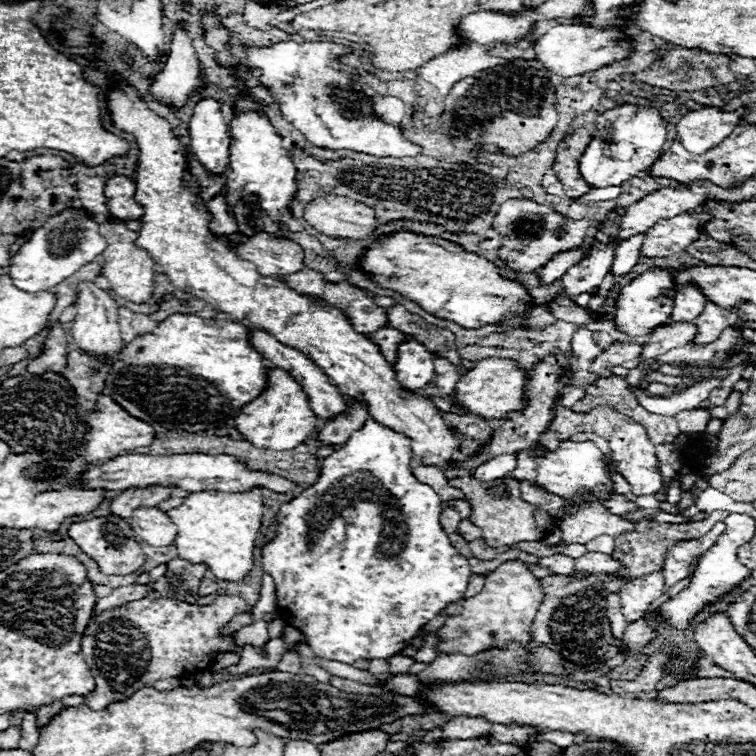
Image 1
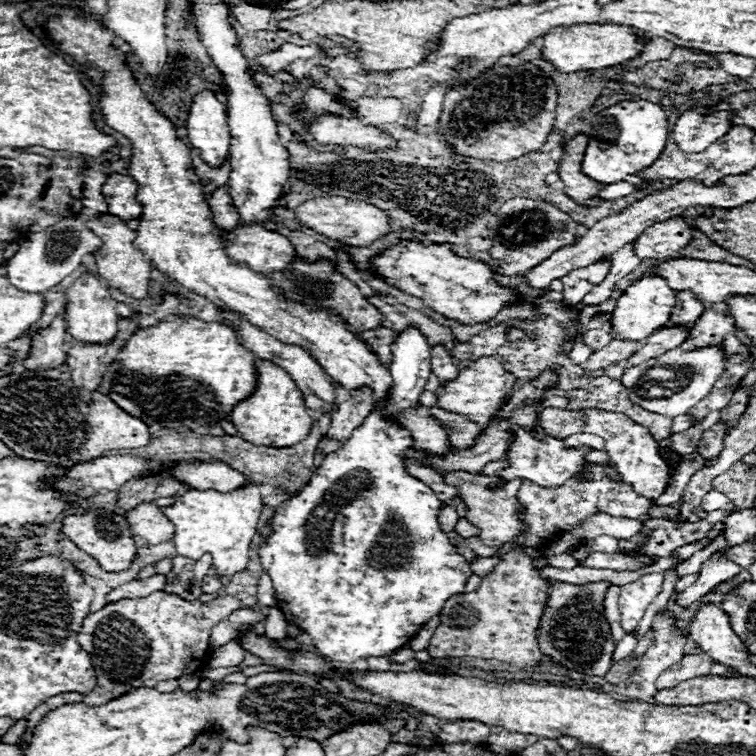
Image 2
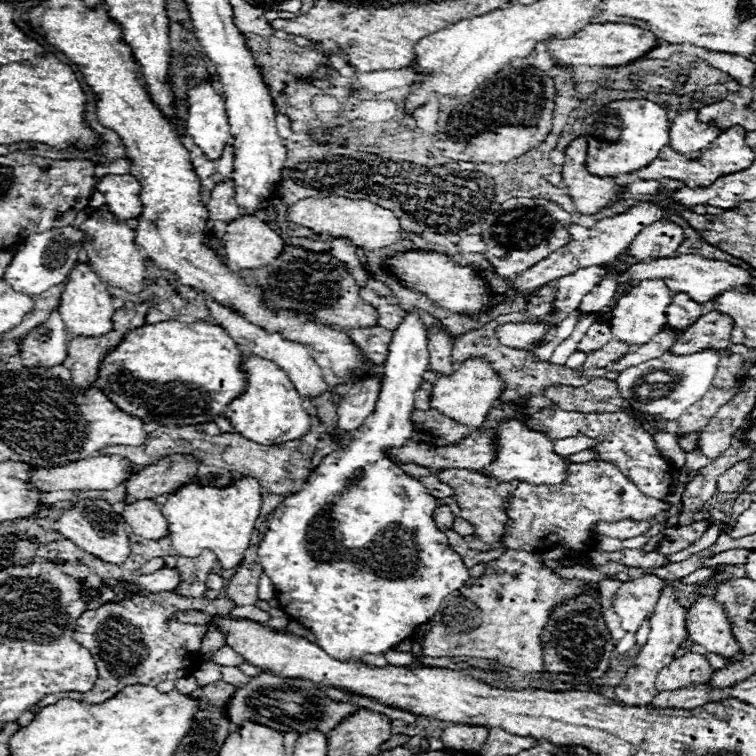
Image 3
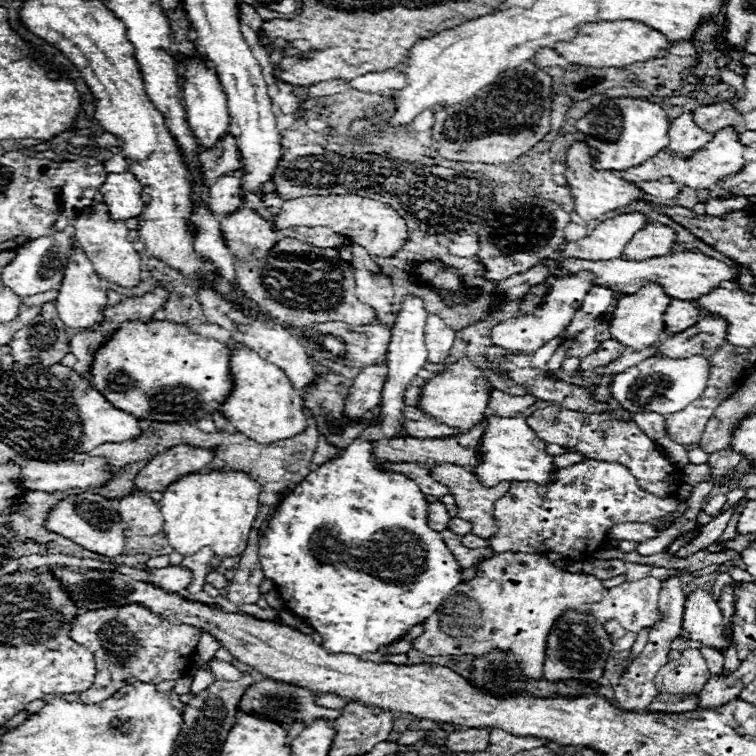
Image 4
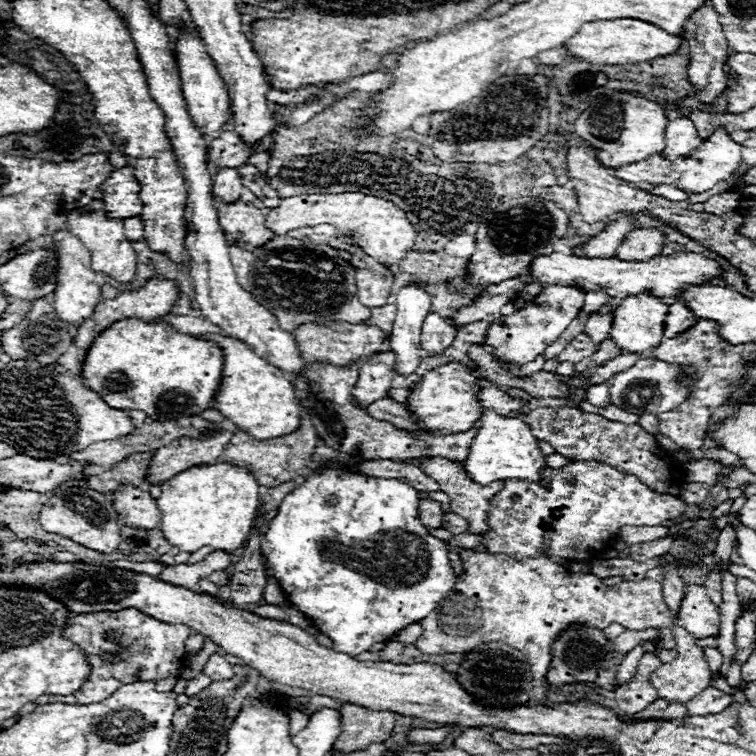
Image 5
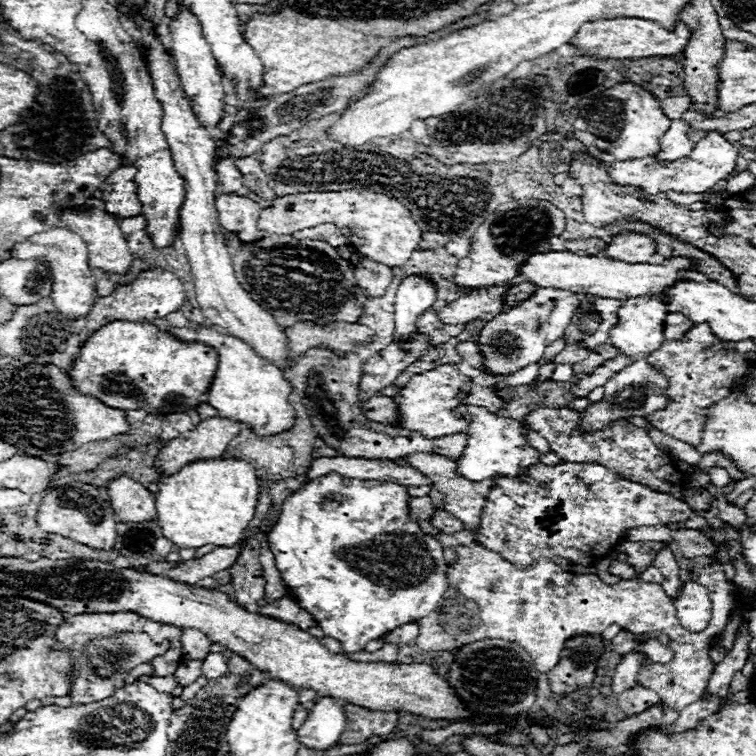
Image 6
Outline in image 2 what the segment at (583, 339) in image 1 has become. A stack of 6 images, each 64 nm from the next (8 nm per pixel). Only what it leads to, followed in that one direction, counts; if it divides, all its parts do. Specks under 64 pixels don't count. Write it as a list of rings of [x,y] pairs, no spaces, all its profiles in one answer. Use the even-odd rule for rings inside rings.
[[[582,338],[576,342],[576,346],[574,346],[574,350],[570,352],[570,360],[574,362],[574,364],[584,364],[586,360],[588,360],[588,356],[592,354],[592,350],[582,342]]]

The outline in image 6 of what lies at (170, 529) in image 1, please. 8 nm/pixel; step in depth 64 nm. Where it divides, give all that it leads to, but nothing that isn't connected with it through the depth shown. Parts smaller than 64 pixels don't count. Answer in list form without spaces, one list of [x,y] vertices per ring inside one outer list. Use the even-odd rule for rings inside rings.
[[[122,474],[108,486],[108,502],[118,514],[120,522],[142,522],[156,520],[154,496],[134,478]]]

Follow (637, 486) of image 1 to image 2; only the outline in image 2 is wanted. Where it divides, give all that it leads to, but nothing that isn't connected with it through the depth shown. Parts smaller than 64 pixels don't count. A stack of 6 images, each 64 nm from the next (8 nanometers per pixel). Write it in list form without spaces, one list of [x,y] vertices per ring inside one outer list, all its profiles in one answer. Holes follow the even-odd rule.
[[[544,408],[538,414],[534,432],[546,434],[558,440],[564,440],[578,432],[588,432],[604,438],[604,452],[608,454],[608,460],[616,466],[618,474],[632,484],[632,488],[646,498],[656,500],[662,496],[670,484],[670,466],[658,452],[658,444],[648,432],[648,428],[636,424],[628,416],[620,412],[606,412],[606,410],[560,410],[560,408]]]

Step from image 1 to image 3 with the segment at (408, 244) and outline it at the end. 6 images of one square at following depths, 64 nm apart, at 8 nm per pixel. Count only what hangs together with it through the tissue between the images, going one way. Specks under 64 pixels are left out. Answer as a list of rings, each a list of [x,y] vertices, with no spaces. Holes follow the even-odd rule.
[[[410,250],[404,254],[396,254],[388,260],[390,270],[412,290],[428,294],[436,304],[450,312],[484,312],[492,300],[492,292],[480,280],[478,272],[460,264],[454,264],[442,252],[418,252]]]

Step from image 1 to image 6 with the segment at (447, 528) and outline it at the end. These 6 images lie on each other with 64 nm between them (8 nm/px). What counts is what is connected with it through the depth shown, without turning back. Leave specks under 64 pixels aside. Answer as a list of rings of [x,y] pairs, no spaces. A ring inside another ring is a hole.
[[[424,496],[424,498],[410,498],[408,500],[408,510],[410,510],[412,520],[428,520],[432,516],[432,512],[434,512],[434,506],[432,506],[428,496]]]

